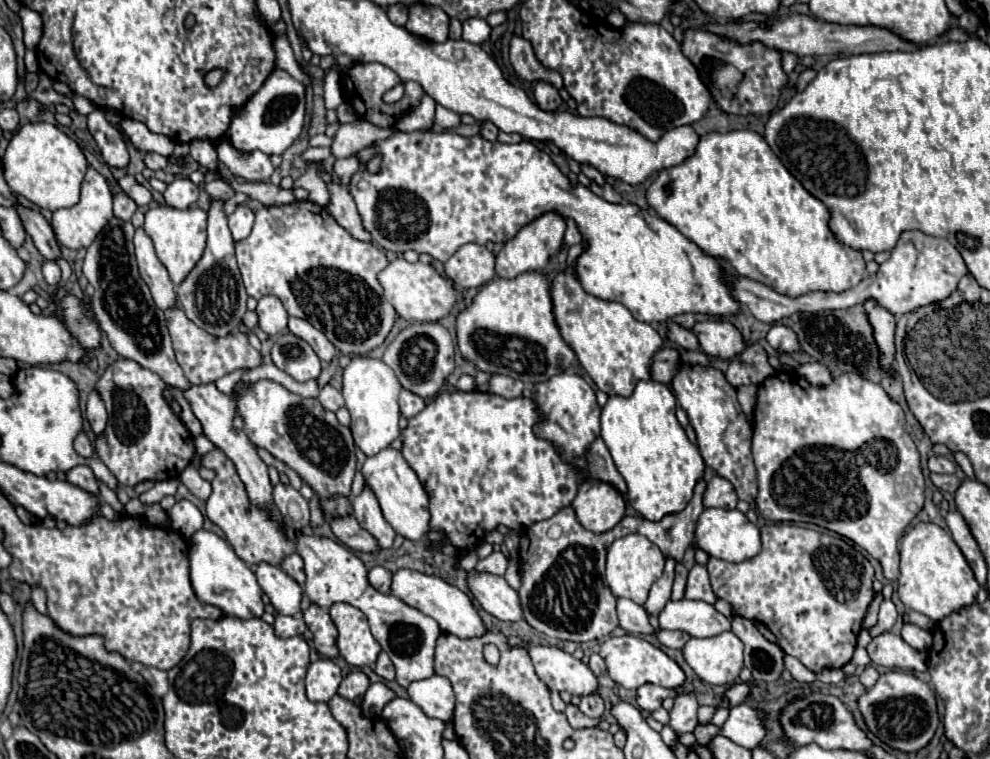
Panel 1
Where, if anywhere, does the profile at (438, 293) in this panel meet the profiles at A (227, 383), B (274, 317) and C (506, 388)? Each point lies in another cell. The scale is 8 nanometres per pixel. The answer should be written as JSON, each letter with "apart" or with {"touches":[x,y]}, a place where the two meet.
{"A":"apart","B":"apart","C":"apart"}

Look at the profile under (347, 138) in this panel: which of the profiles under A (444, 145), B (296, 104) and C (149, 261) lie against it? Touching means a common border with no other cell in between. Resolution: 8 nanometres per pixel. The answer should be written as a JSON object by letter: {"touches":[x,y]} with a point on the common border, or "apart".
{"A":{"touches":[387,138]},"B":"apart","C":"apart"}

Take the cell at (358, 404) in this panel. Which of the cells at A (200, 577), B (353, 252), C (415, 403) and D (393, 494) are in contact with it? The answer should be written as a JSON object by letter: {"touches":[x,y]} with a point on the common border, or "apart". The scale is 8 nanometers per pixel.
{"A":"apart","B":{"touches":[359,355]},"C":{"touches":[398,402]},"D":{"touches":[378,451]}}

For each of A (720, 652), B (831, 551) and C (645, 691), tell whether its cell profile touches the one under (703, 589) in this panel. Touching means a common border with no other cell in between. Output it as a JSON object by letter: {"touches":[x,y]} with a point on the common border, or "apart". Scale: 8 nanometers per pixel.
{"A":"apart","B":{"touches":[710,582]},"C":"apart"}

